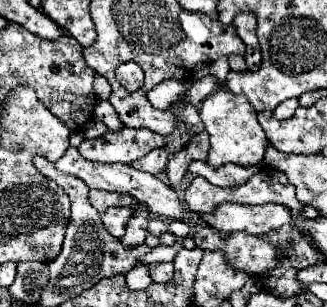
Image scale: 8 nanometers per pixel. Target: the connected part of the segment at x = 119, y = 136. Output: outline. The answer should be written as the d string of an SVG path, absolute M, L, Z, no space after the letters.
M126 128L120 132L108 132L96 140L82 140L80 154L92 162L124 162L132 164L154 148L164 146L164 138L146 128Z

